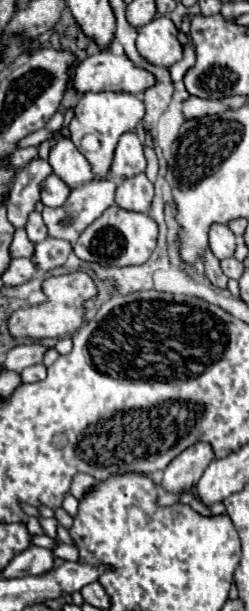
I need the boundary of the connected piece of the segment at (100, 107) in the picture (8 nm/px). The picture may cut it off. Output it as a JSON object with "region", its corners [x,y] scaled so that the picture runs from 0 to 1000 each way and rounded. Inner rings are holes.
{"region":[[[353,151],[321,160],[321,167],[297,177],[297,193],[281,196],[281,226],[305,236],[321,249],[329,245],[329,226],[369,219],[402,229],[402,245],[337,252],[345,262],[369,272],[378,291],[442,291],[442,272],[450,272],[450,255],[474,236],[474,226],[498,216],[530,216],[546,203],[578,193],[578,170],[538,157],[538,154],[458,154],[458,151]]]}

